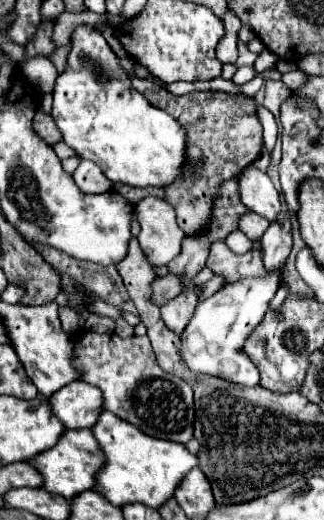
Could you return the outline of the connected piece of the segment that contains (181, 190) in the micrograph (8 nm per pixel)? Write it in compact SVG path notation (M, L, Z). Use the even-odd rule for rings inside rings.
M133 77L133 87L145 95L145 99L173 115L187 131L187 165L185 175L179 181L165 187L165 199L173 205L177 213L177 225L193 235L209 223L211 207L215 193L221 183L239 175L263 149L263 127L257 119L257 103L245 95L227 95L227 93L189 93L183 97L171 95L167 89Z

